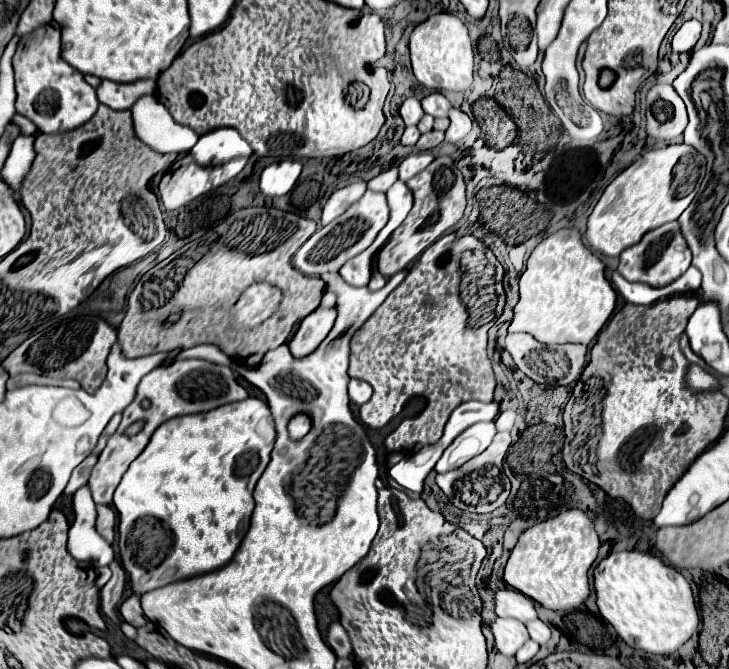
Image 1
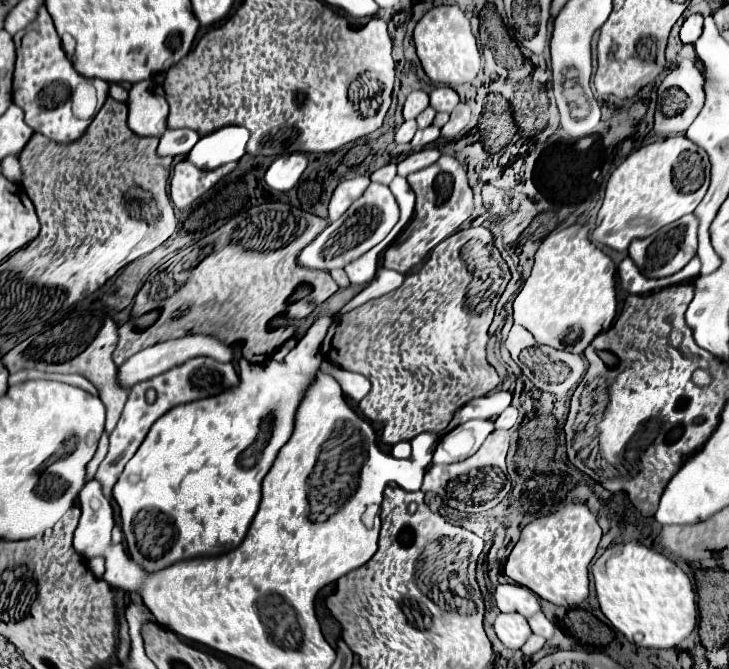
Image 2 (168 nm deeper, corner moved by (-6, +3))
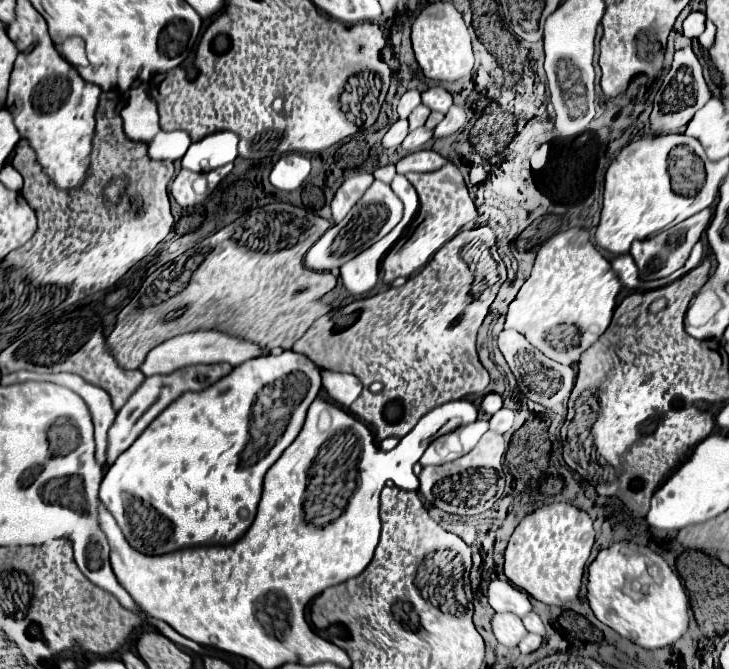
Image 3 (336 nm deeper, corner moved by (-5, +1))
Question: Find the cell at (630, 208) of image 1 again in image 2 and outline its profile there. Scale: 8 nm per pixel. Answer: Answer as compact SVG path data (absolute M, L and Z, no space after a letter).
M671 136L667 140L641 146L611 172L605 188L603 206L597 214L597 228L593 230L595 242L623 252L633 238L647 238L659 228L679 220L681 216L691 214L699 206L705 192L697 190L683 194L673 186L671 168L679 156L679 138L681 136Z

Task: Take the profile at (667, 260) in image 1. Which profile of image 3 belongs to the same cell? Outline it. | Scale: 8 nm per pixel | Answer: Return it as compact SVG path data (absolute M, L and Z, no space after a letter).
M704 208L702 212L682 220L682 224L676 224L674 228L668 228L664 232L660 232L658 236L650 238L650 240L640 240L634 242L630 248L630 254L636 262L636 266L640 268L640 276L642 280L656 280L656 278L664 278L672 272L676 272L678 268L682 268L682 264L688 260L692 246L700 240L702 232L706 230L708 222L712 218L712 208Z

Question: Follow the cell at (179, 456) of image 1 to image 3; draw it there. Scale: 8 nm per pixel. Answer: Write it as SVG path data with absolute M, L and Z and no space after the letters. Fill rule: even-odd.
M284 350L280 356L270 354L246 360L236 366L230 376L224 376L222 382L210 386L210 390L186 392L186 396L170 404L106 470L100 484L100 500L116 518L130 546L142 554L162 556L194 546L230 546L240 540L254 522L264 474L302 430L306 410L318 392L320 368L304 354ZM272 422L276 422L274 428L264 426Z

